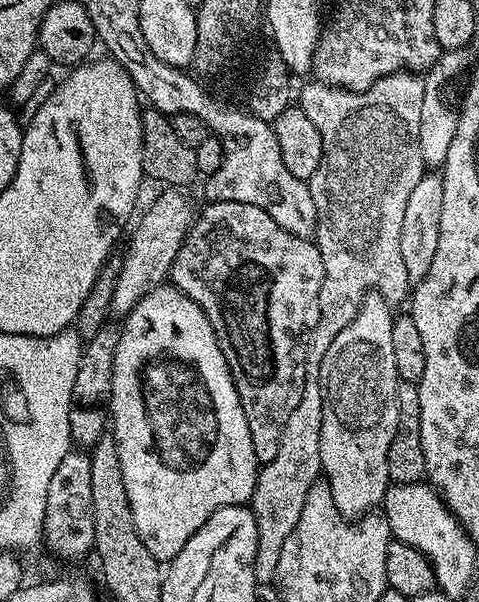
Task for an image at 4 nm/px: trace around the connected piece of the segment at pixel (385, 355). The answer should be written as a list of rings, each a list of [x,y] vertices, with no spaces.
[[[377,294],[366,296],[356,318],[352,318],[352,322],[348,322],[348,326],[336,334],[332,346],[328,346],[328,354],[324,354],[324,362],[320,362],[322,476],[324,483],[332,490],[332,502],[336,502],[336,510],[351,522],[373,513],[381,505],[392,483],[388,474],[388,446],[392,446],[392,434],[396,434],[396,390],[400,383],[396,358],[392,355],[393,325],[392,308],[386,299]]]

